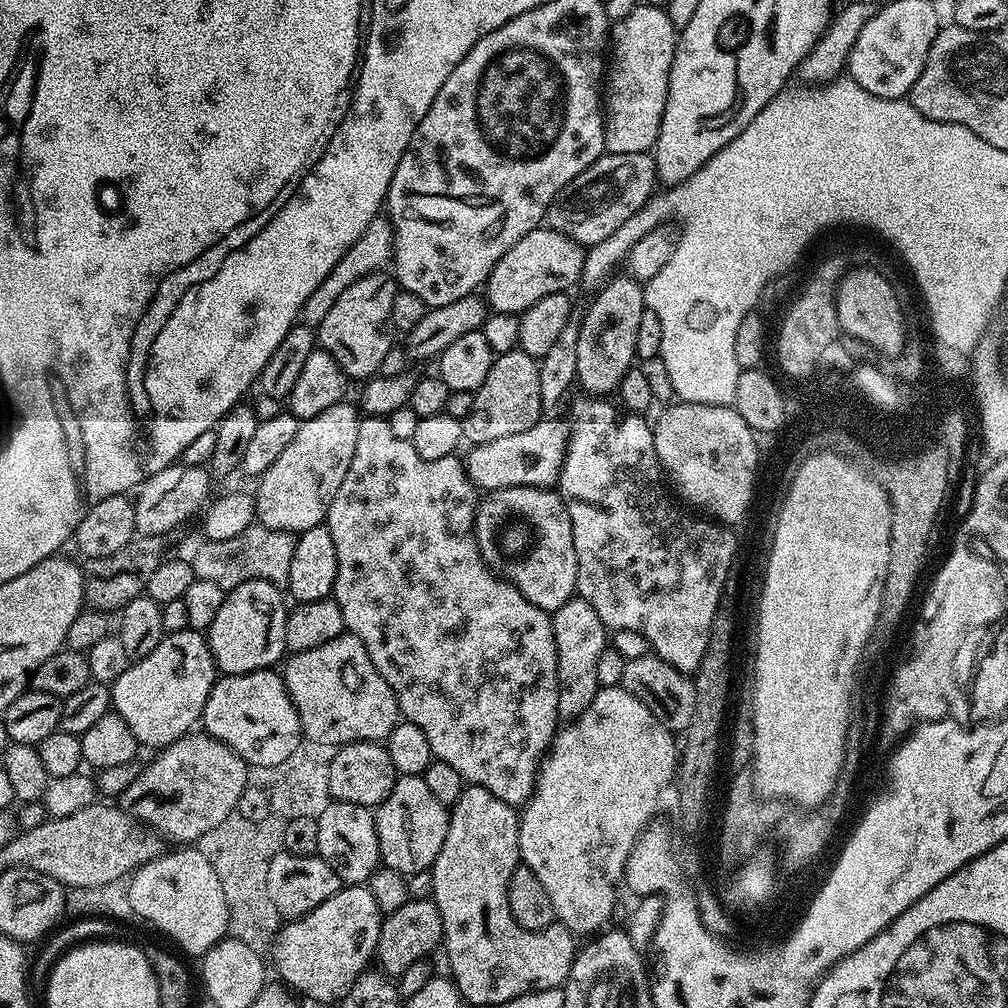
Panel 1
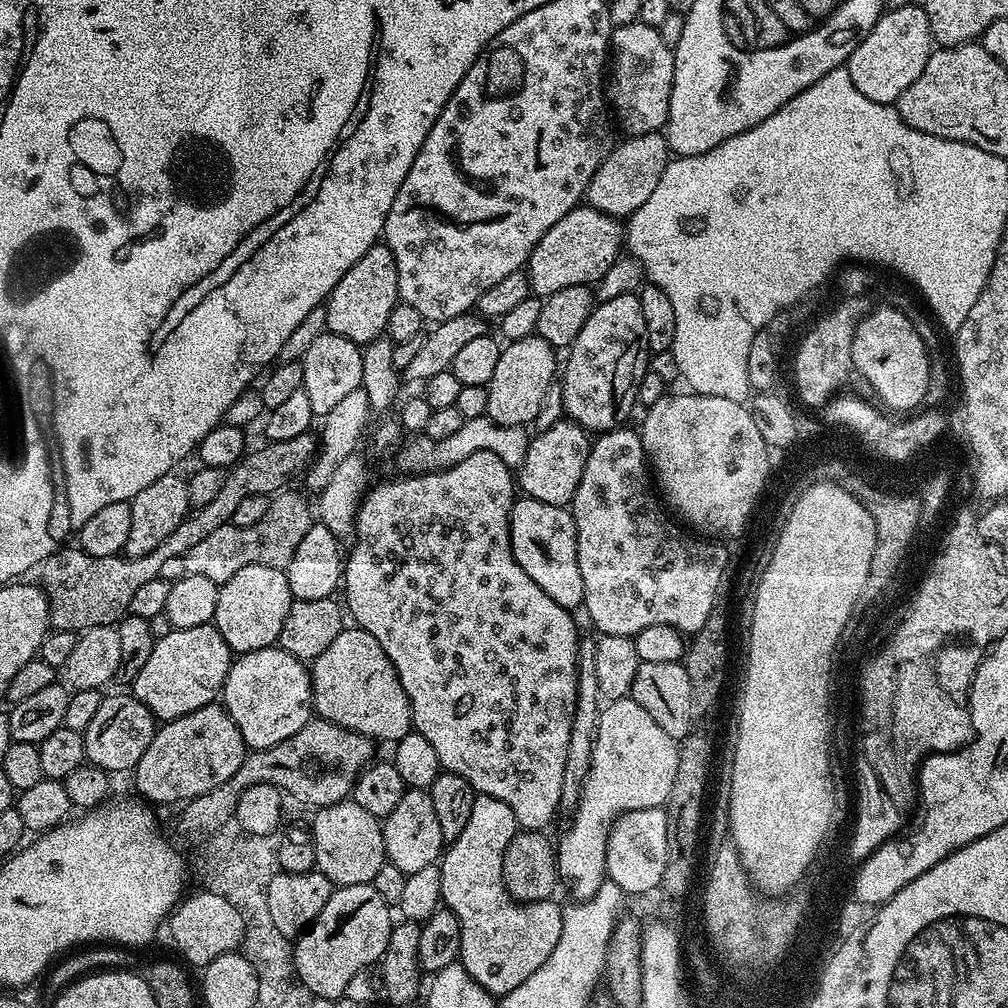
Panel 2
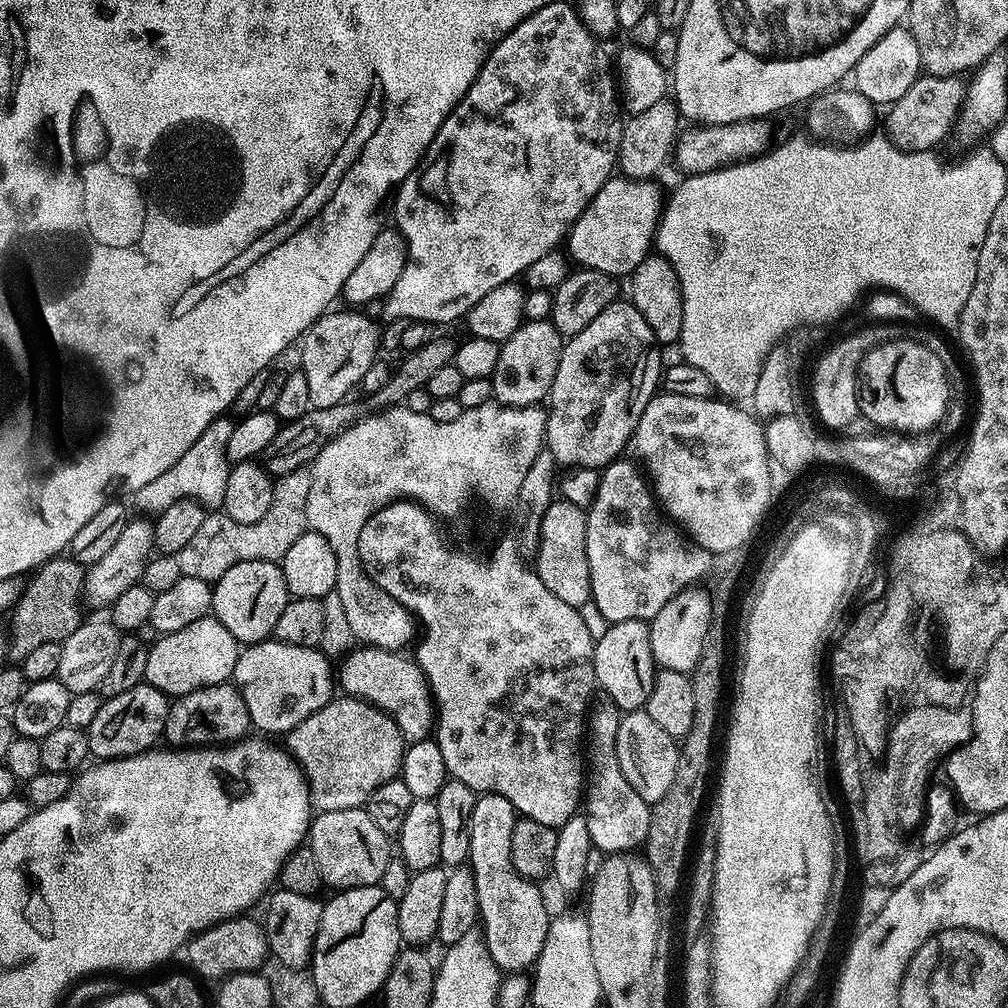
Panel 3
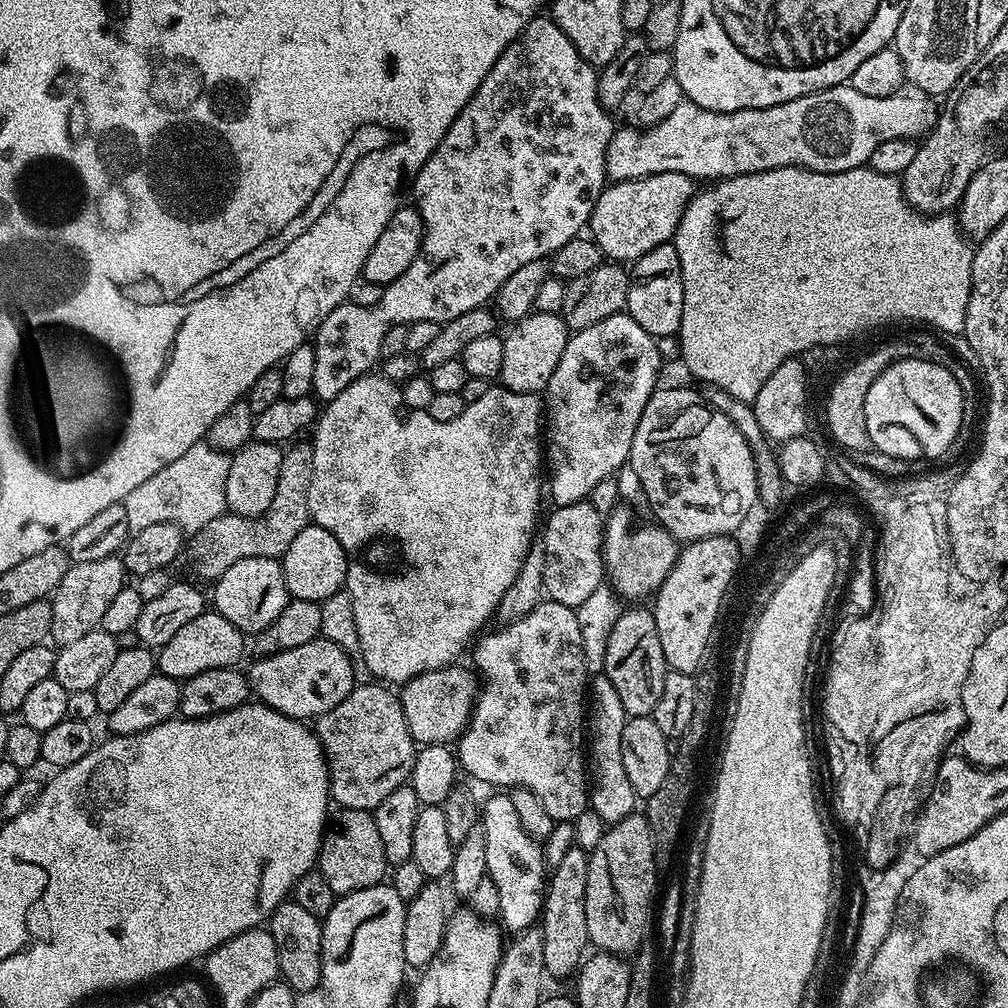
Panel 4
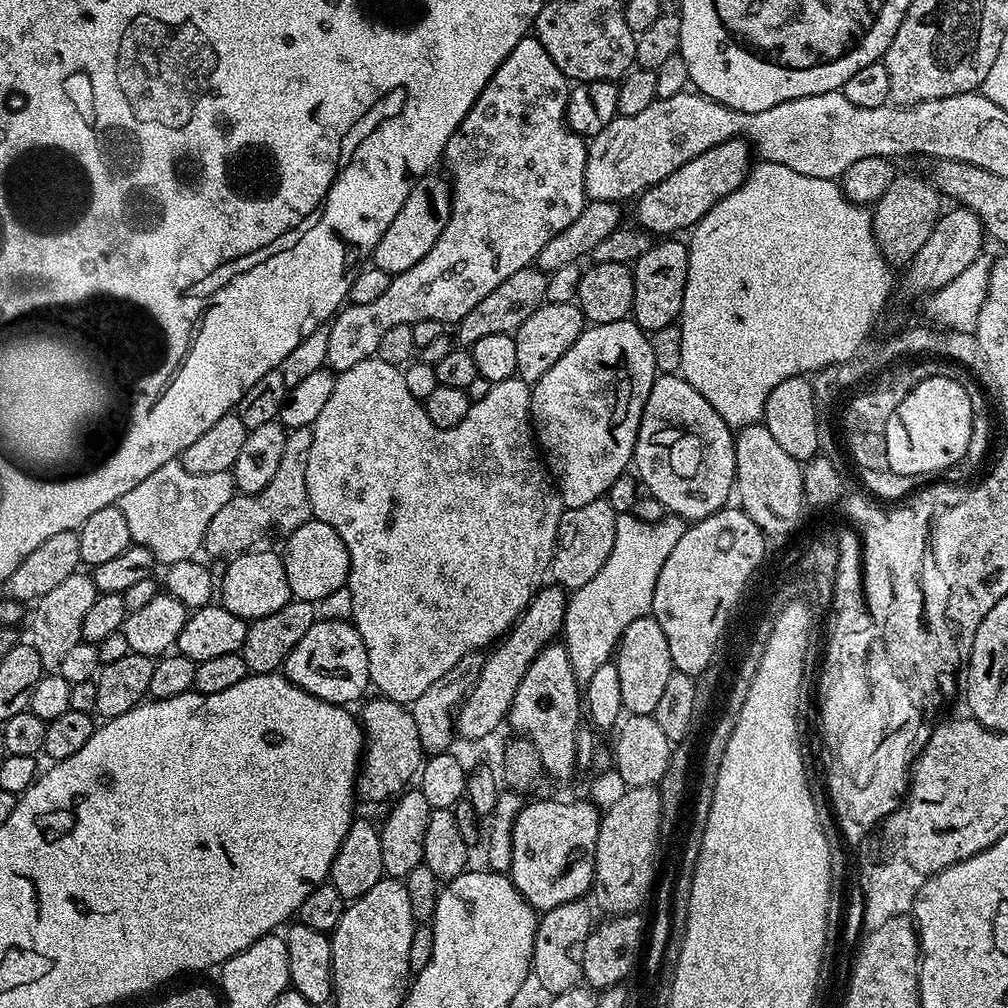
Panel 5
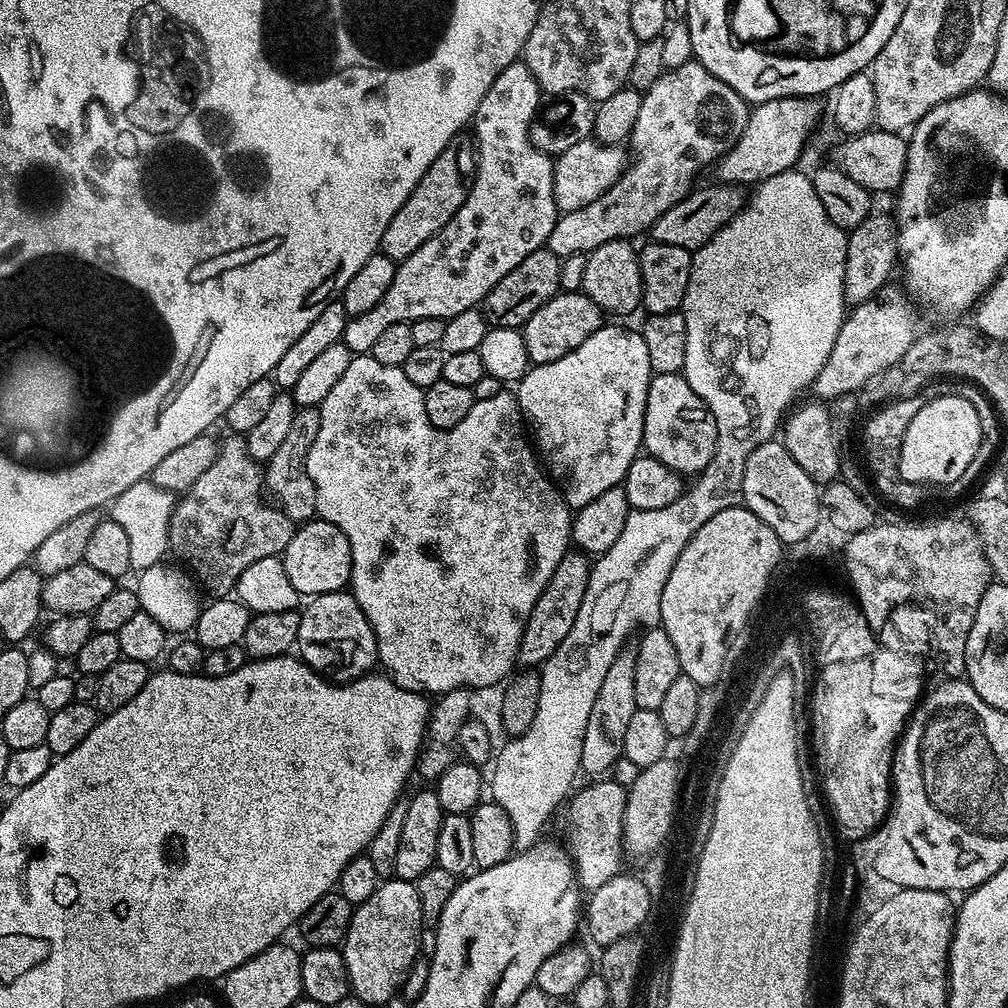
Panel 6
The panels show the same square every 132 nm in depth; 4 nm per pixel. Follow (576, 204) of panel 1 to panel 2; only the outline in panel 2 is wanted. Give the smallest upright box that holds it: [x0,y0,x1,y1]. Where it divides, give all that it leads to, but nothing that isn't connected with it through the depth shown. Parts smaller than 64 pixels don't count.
[586,131,669,216]

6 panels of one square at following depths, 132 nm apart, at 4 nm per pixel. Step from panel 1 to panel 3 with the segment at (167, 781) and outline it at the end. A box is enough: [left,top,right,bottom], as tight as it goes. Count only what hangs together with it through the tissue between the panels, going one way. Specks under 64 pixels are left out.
[163,683,251,746]

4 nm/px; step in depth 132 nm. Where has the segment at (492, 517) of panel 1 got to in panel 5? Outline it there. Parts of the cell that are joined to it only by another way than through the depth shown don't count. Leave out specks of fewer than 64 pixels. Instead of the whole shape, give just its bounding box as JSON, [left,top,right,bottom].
[550,498,617,590]

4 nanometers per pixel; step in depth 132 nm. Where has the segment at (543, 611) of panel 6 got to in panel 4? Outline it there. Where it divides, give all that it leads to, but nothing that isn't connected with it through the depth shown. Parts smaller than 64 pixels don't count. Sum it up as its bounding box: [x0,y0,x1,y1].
[399,666,478,745]

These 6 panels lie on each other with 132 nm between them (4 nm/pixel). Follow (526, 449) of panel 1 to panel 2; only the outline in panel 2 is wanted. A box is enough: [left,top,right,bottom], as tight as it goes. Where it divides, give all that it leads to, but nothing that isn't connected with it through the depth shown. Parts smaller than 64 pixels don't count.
[518,422,589,506]

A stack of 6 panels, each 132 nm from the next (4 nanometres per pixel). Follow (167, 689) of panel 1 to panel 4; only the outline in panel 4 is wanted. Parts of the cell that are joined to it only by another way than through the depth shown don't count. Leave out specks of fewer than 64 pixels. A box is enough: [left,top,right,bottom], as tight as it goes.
[156,610,246,682]

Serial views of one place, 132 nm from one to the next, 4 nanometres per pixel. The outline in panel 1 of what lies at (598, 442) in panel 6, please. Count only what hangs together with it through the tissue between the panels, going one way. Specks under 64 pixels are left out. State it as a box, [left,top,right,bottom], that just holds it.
[576,278,646,398]

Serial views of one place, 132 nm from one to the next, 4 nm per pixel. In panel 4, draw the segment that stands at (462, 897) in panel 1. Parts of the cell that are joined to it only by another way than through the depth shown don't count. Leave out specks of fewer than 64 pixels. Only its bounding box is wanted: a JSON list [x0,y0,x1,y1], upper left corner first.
[482,794,546,934]

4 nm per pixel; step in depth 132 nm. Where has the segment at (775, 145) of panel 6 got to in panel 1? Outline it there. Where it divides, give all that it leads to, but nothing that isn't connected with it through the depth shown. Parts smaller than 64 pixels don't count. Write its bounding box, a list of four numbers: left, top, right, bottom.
[486,226,586,312]

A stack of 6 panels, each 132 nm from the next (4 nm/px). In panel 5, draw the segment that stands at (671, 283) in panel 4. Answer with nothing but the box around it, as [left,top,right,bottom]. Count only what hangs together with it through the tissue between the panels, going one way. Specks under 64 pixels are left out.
[631,238,688,334]

